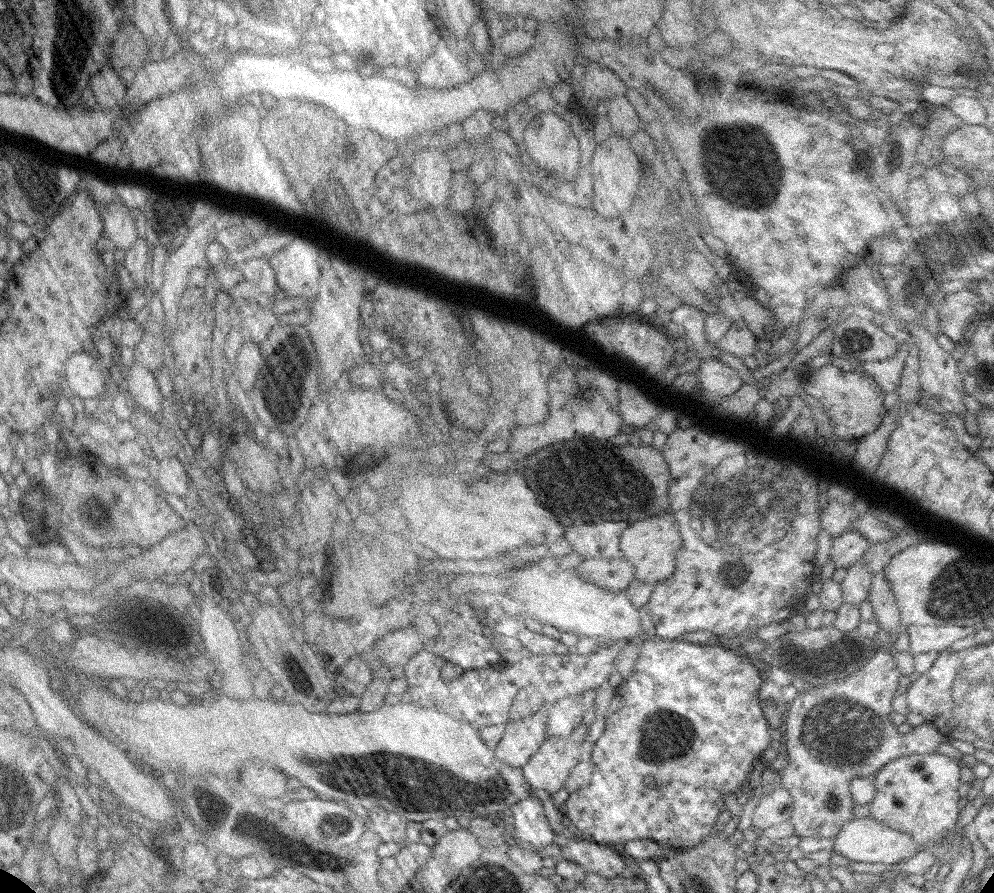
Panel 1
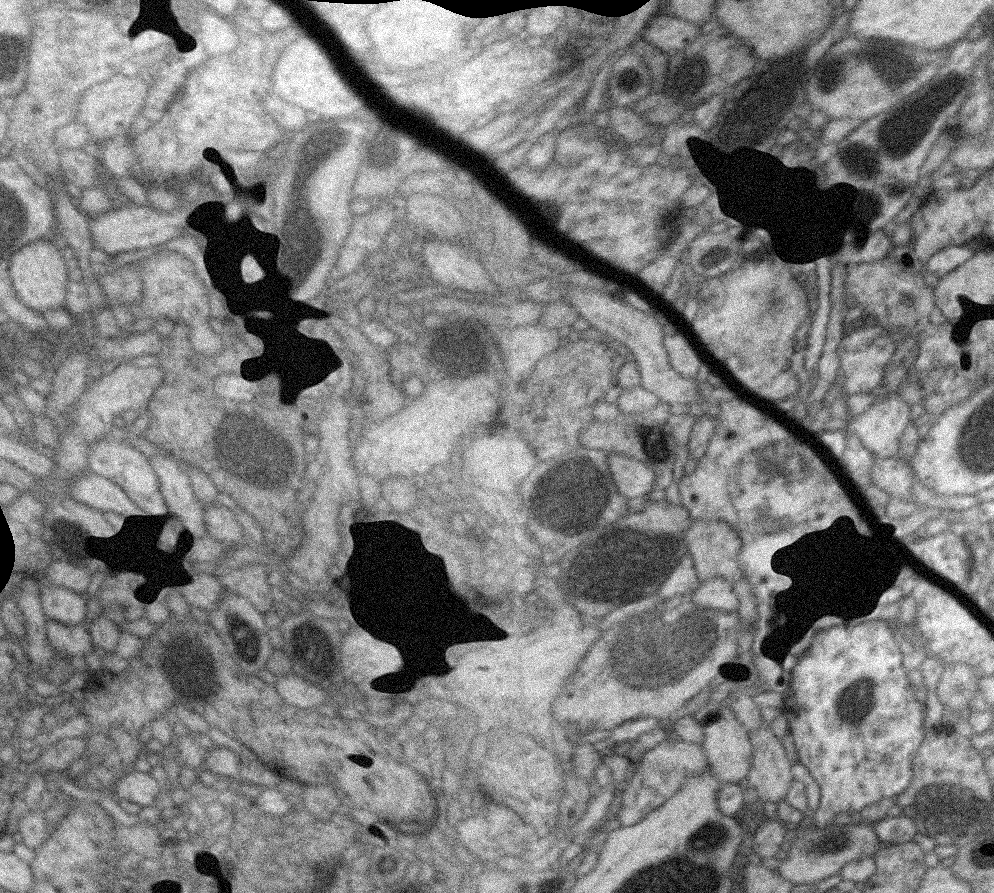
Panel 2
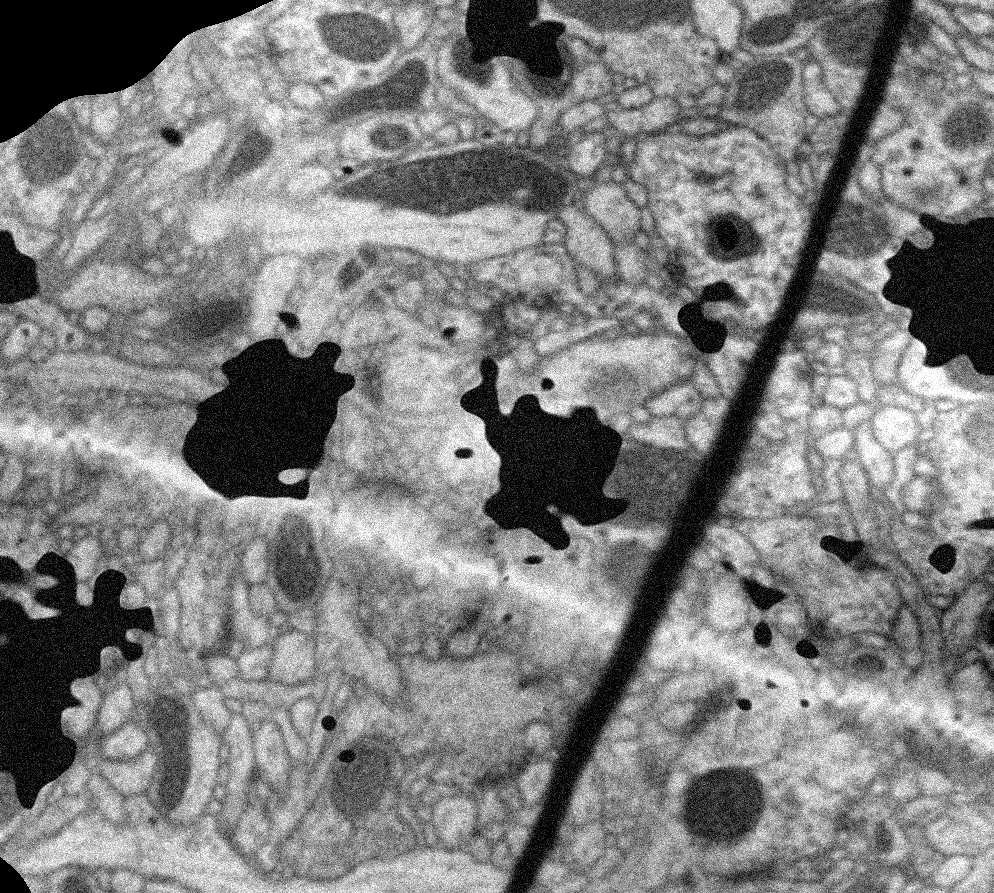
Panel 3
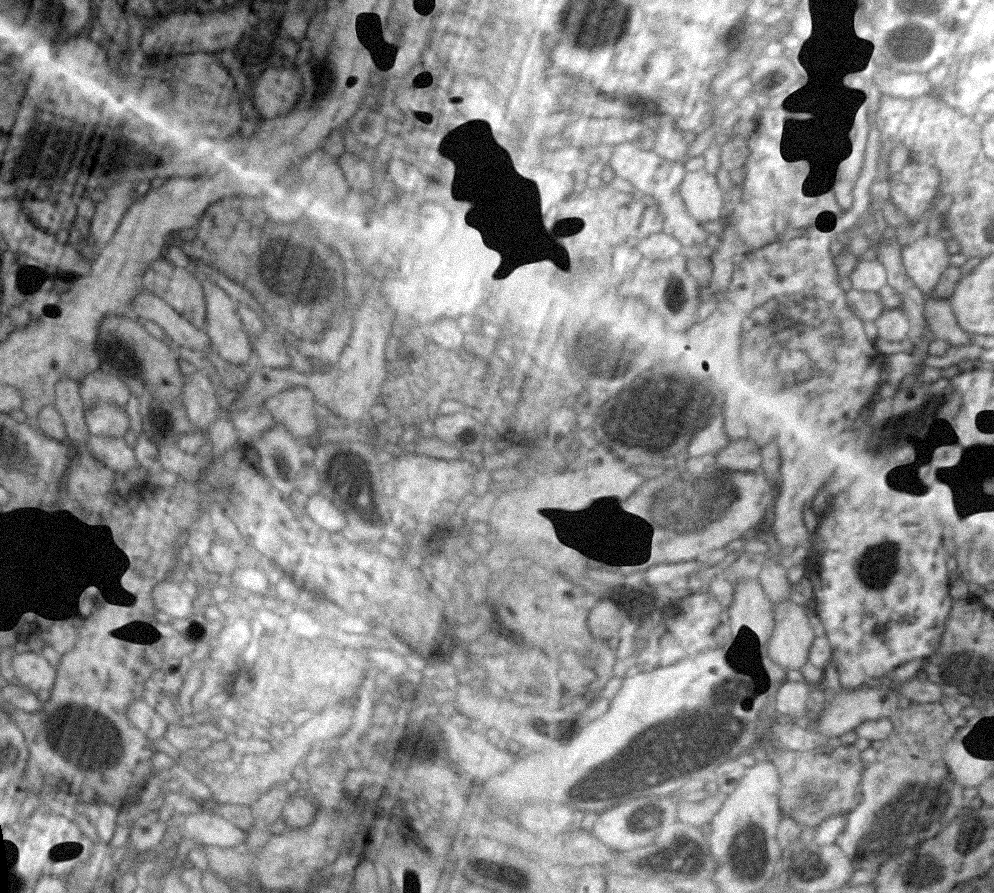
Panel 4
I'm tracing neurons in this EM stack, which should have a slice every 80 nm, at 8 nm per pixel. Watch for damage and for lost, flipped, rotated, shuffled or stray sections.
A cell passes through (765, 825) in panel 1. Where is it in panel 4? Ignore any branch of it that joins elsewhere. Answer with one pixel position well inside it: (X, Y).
(990, 562)

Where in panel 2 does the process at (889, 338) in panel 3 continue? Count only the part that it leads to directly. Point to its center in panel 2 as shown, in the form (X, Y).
(894, 476)

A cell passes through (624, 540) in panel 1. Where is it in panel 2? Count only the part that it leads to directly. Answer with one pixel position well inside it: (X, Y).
(716, 548)

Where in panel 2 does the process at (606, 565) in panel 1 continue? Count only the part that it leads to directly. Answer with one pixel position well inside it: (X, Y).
(720, 595)

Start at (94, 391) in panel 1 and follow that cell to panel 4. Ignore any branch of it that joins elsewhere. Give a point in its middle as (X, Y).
(168, 597)

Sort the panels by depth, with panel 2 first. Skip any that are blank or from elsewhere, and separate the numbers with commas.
2, 4, 3, 1

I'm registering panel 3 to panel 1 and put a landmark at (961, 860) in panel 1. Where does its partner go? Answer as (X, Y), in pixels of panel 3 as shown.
(981, 106)

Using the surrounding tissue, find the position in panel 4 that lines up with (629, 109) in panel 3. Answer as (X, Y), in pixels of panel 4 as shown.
(857, 723)

